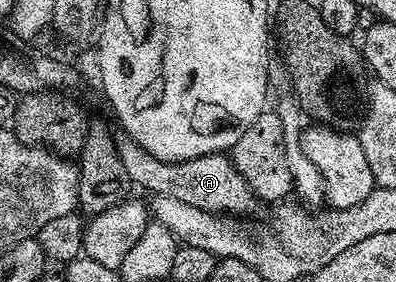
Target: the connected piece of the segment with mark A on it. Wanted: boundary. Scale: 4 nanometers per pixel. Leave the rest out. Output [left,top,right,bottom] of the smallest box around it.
[112,130,235,213]

